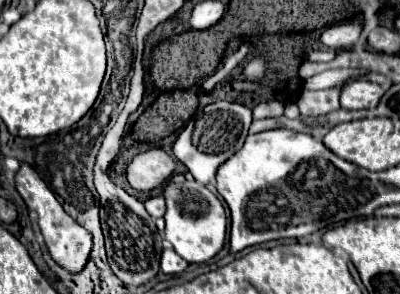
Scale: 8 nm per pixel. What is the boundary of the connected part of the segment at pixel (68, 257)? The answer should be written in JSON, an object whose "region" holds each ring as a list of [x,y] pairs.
{"region":[[[22,164],[20,170],[16,172],[16,188],[20,192],[20,196],[24,198],[26,206],[36,210],[38,212],[38,224],[40,224],[40,230],[42,230],[42,236],[44,236],[44,242],[52,254],[52,258],[64,266],[66,270],[70,272],[78,272],[82,270],[82,266],[86,264],[88,260],[88,254],[90,254],[90,248],[92,248],[92,234],[82,228],[80,224],[76,224],[66,212],[64,208],[56,202],[56,196],[50,192],[50,188],[46,186],[46,182],[38,176],[38,172],[30,166],[30,164]]]}

